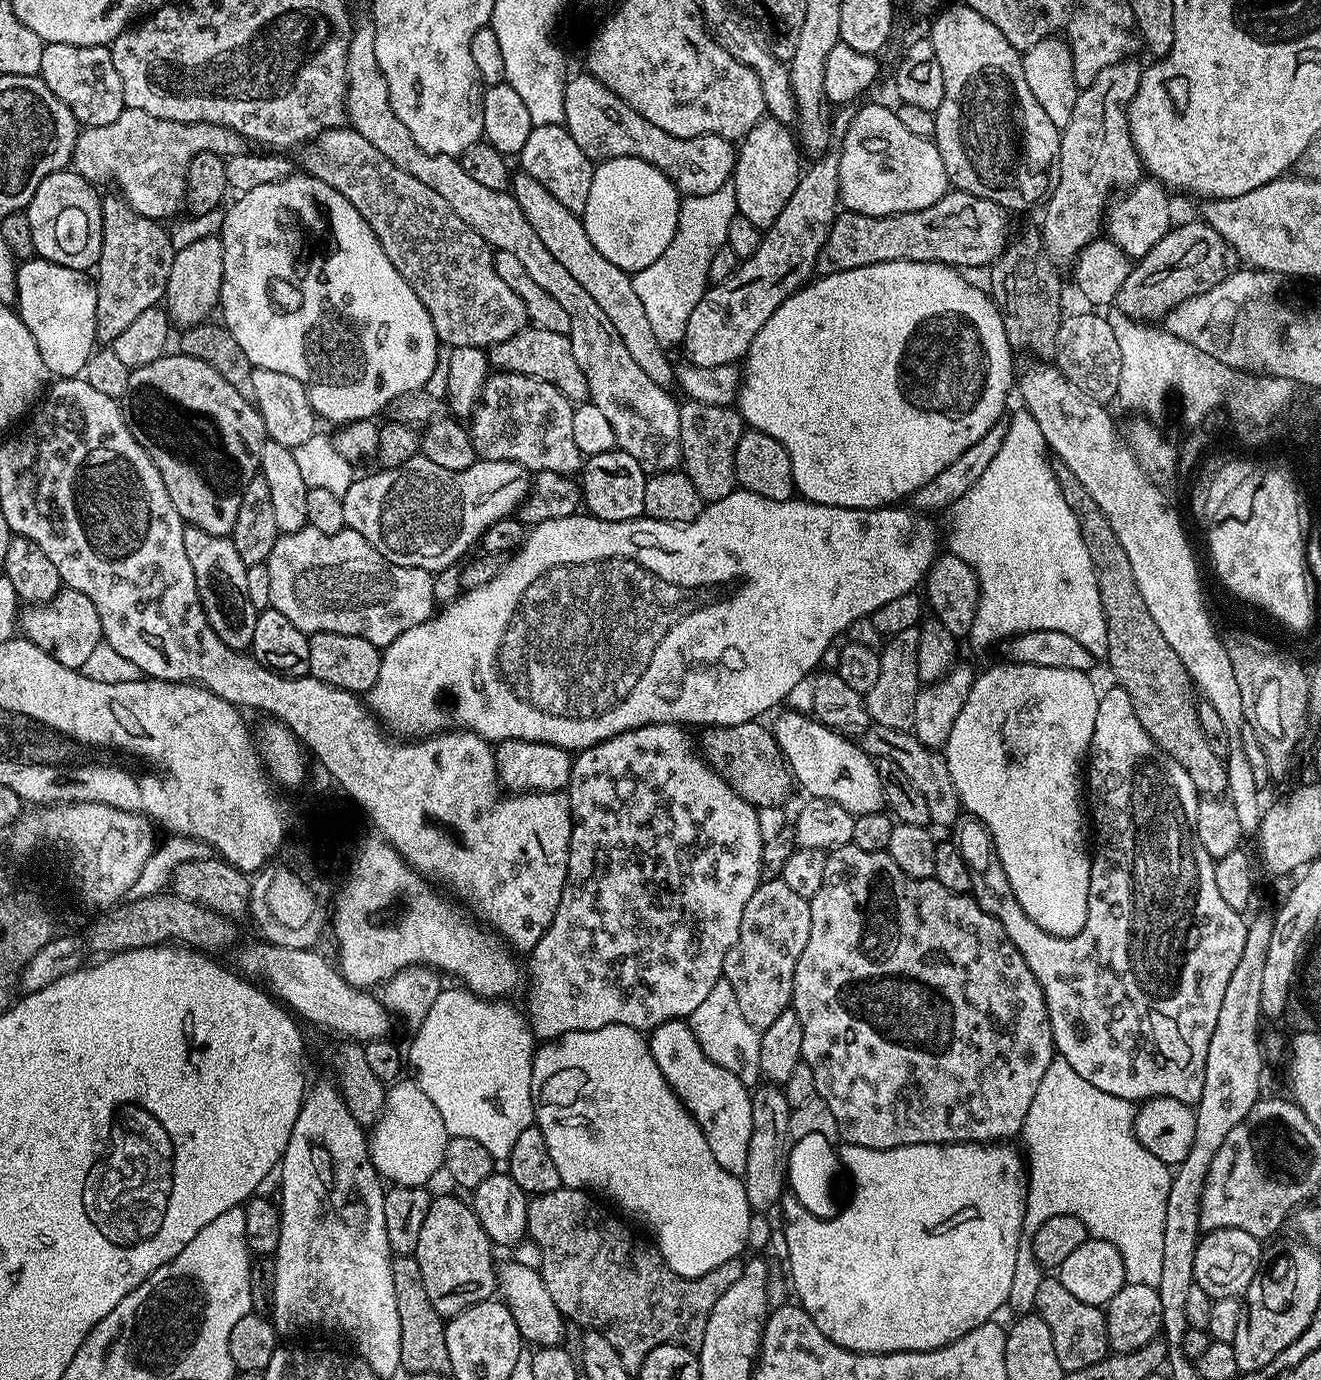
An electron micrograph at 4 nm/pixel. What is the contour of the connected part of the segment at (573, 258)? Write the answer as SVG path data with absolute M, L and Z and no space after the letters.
M516 170L510 176L510 191L515 198L522 214L526 216L526 222L534 229L534 234L538 234L542 246L554 254L554 259L571 274L574 279L582 285L582 290L594 298L594 303L602 309L602 314L614 322L614 330L618 330L618 338L626 342L626 350L630 350L630 358L638 362L646 378L654 382L654 386L668 390L673 387L673 361L668 361L665 345L654 338L654 329L650 326L650 321L646 318L646 310L642 306L642 301L638 299L638 294L632 285L632 276L629 273L614 266L605 255L598 252L590 237L586 234L586 226L583 219L577 213L566 210L542 182L537 182L530 178L523 170Z

